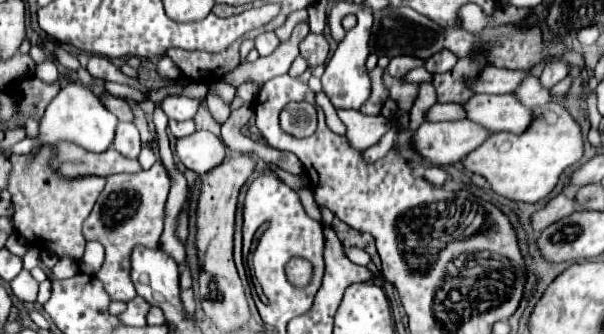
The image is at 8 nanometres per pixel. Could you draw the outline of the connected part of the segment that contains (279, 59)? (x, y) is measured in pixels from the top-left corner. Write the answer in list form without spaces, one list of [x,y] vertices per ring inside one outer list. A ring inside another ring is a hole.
[[[300,22],[290,40],[282,42],[276,52],[272,52],[266,58],[258,58],[256,62],[242,62],[236,70],[226,74],[221,81],[232,85],[234,88],[246,84],[246,82],[256,82],[256,84],[264,84],[268,80],[272,80],[274,76],[286,74],[290,64],[294,62],[294,58],[298,56],[298,44],[300,40],[306,38],[306,34],[310,32],[308,22]]]

